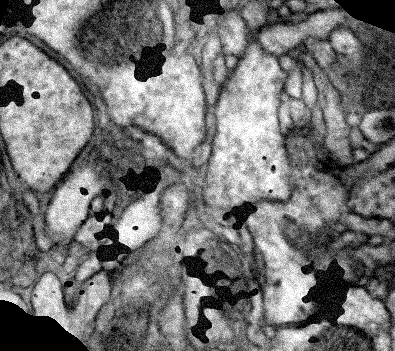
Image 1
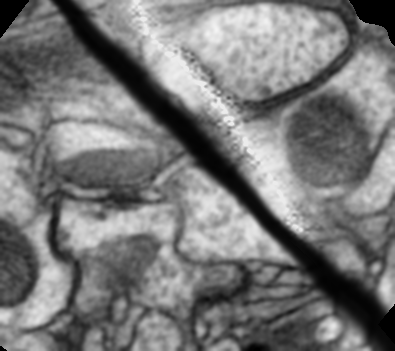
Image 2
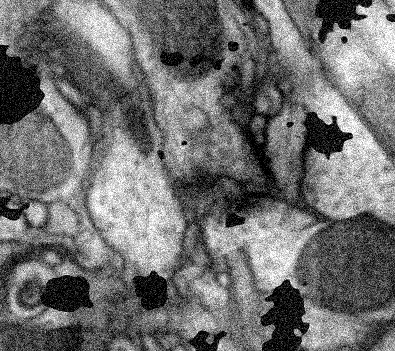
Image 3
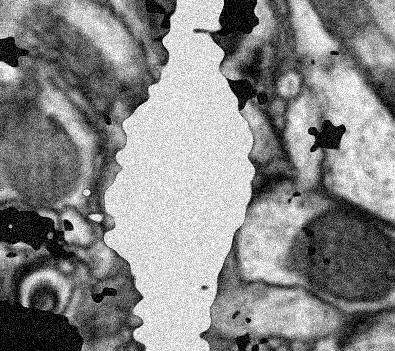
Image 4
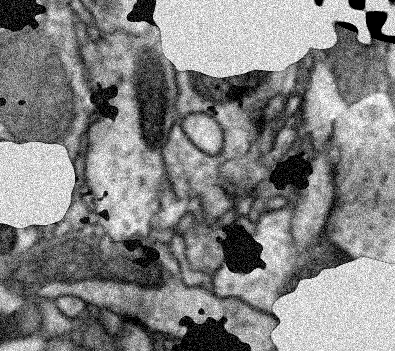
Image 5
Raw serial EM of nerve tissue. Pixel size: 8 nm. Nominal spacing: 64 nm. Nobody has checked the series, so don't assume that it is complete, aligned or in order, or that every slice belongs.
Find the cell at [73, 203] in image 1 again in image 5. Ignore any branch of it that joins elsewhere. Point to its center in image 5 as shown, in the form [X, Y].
[313, 205]

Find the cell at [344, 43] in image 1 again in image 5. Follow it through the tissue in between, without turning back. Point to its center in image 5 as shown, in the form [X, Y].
[70, 306]

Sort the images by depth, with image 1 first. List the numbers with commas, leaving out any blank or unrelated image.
1, 2, 3, 4, 5

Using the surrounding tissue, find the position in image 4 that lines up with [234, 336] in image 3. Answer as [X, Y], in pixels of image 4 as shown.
[221, 327]

